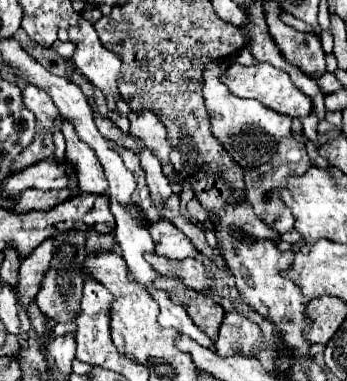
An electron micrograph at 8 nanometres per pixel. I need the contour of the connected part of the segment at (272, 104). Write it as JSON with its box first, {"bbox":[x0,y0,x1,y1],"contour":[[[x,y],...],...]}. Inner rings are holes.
{"bbox":[220,63,312,117],"contour":[[[232,63],[228,69],[224,69],[220,73],[220,81],[236,95],[242,99],[256,99],[262,105],[266,105],[268,109],[288,115],[288,117],[306,117],[312,113],[312,101],[294,87],[294,83],[290,81],[290,75],[286,71],[276,69],[270,63],[256,63],[254,67],[242,67],[240,63]]]}

